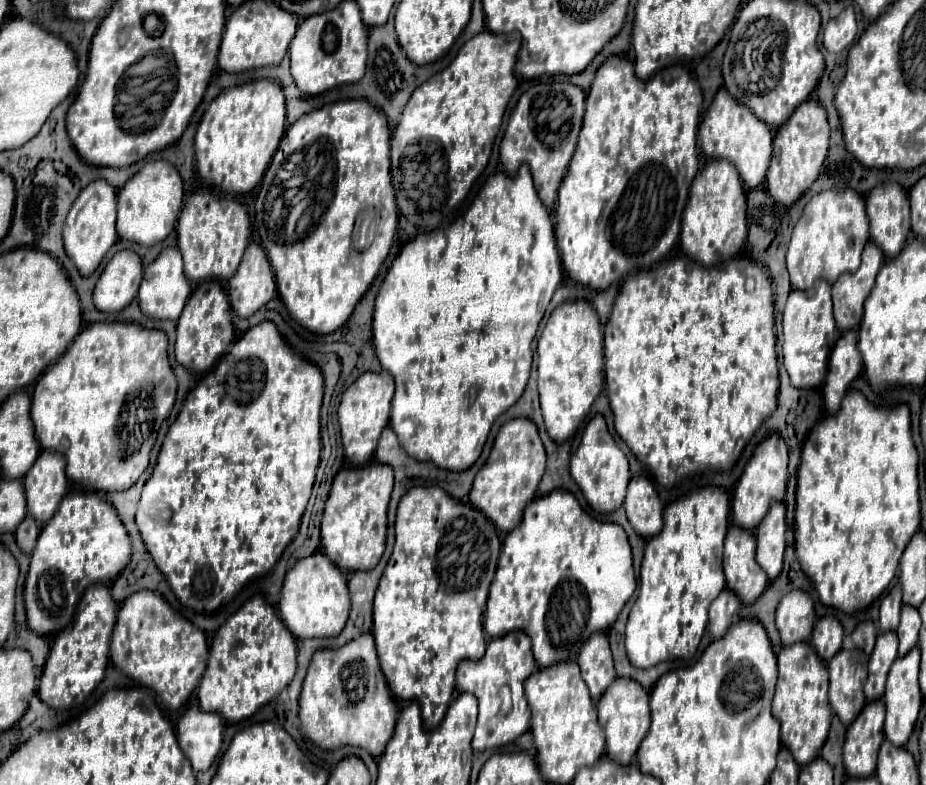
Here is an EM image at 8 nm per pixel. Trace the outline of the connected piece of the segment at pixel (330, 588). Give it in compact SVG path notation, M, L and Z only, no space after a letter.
M316 552L300 562L286 574L282 600L280 600L280 618L292 630L296 638L334 638L344 630L350 610L350 596L346 586L346 576L342 570L336 570L322 552Z

